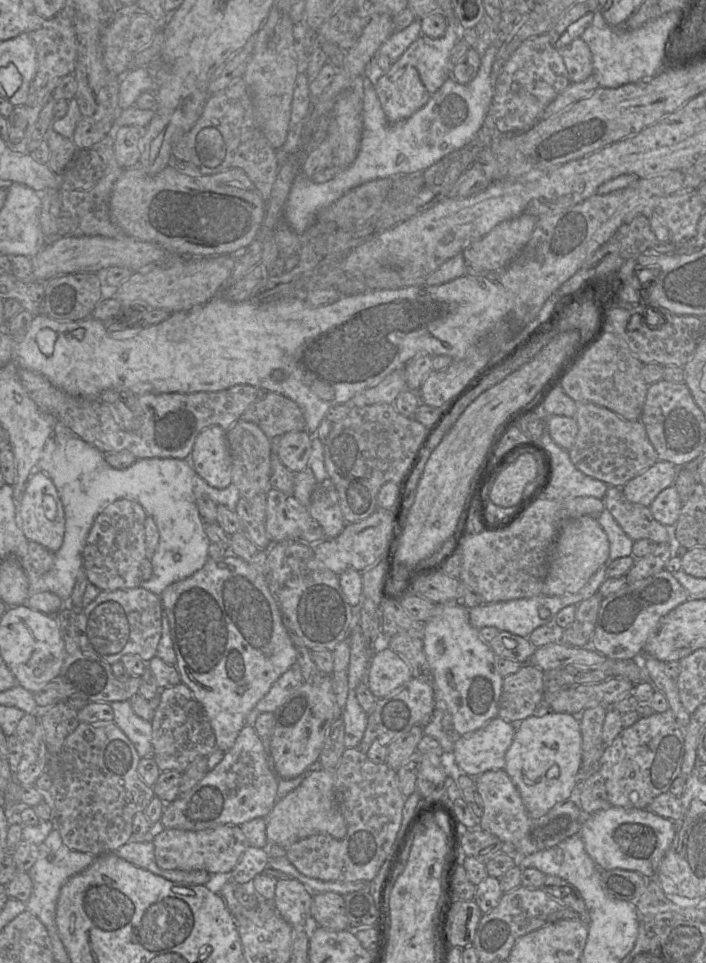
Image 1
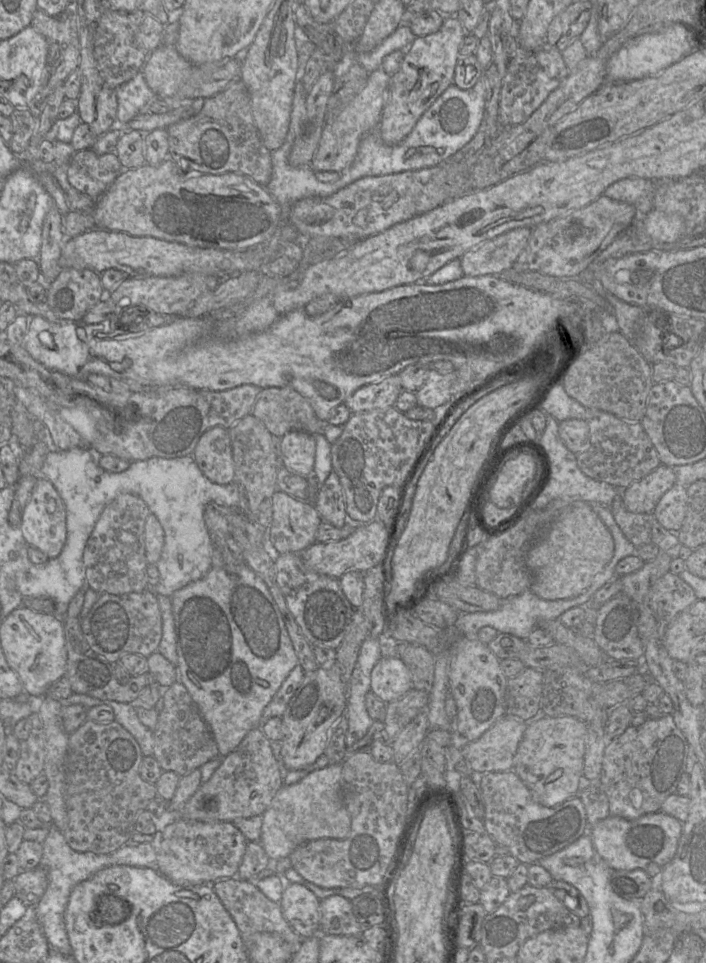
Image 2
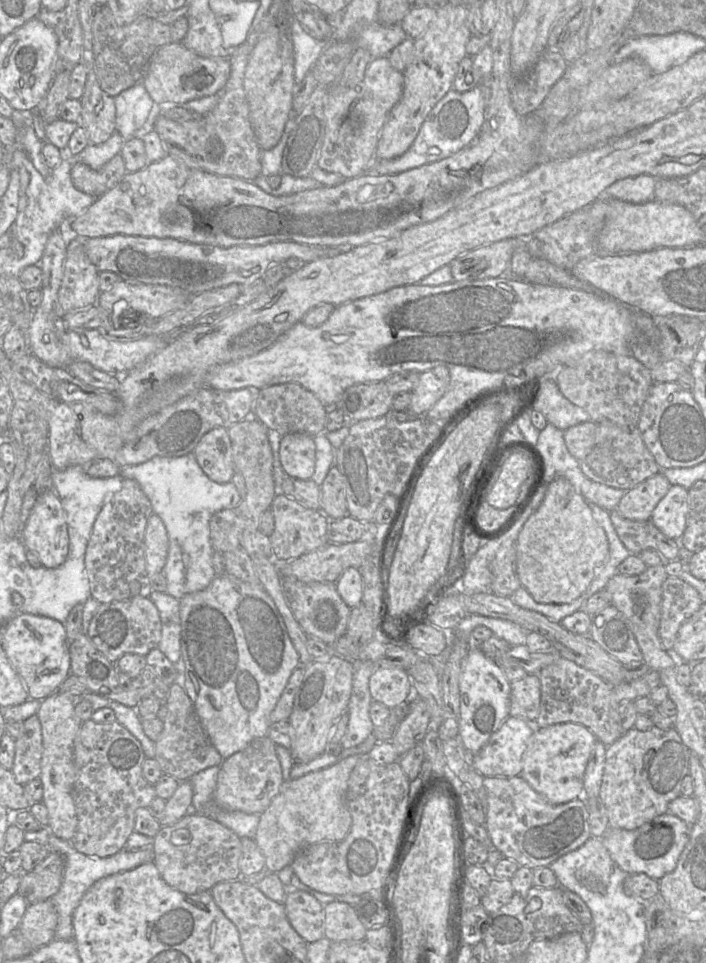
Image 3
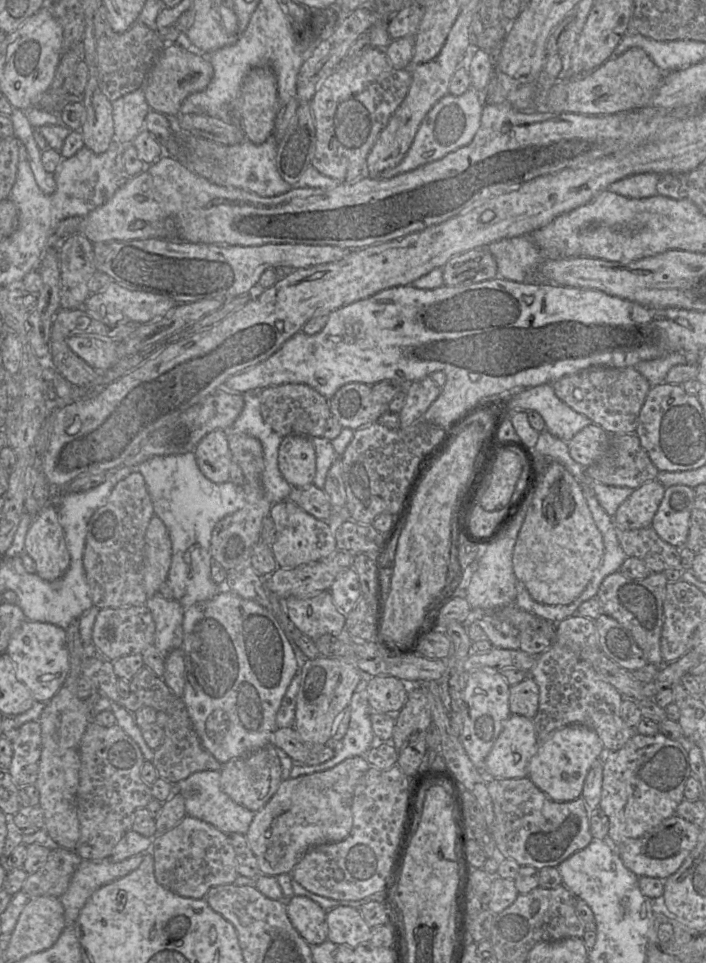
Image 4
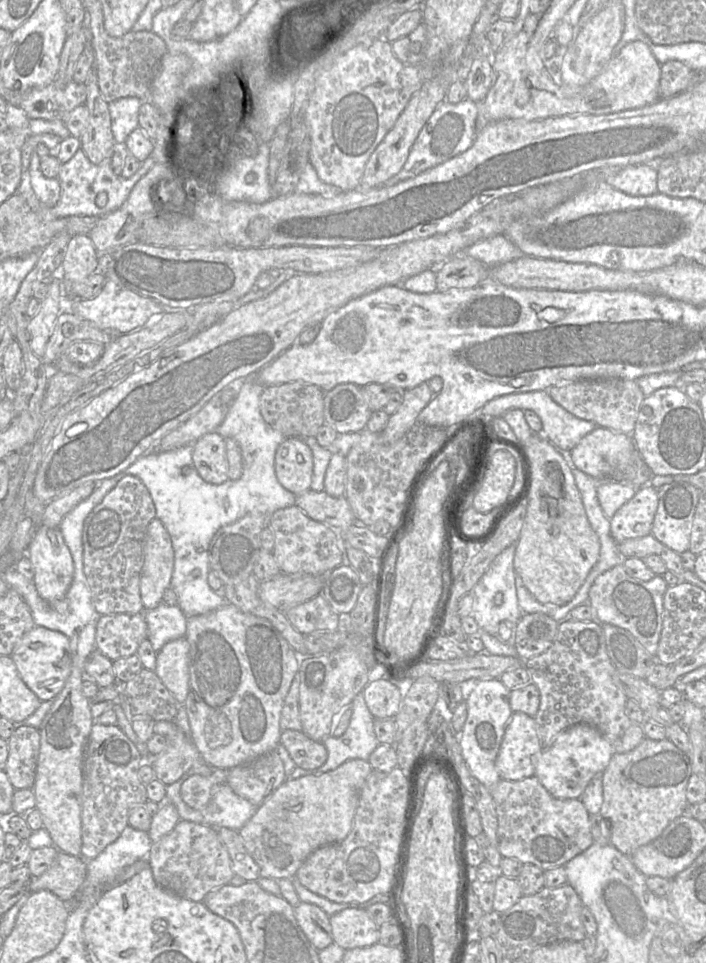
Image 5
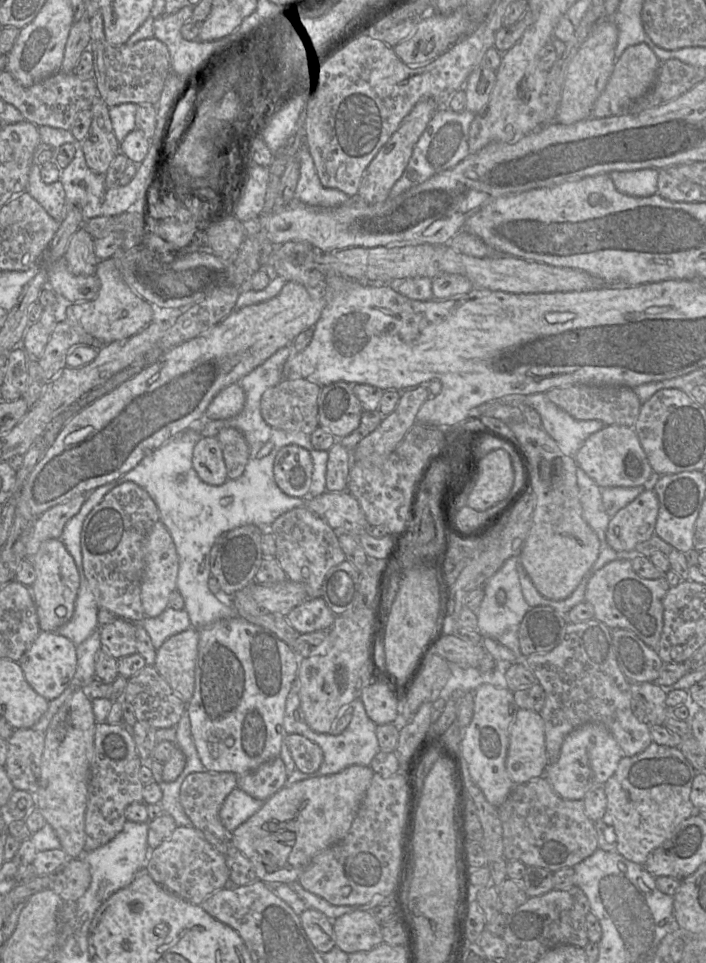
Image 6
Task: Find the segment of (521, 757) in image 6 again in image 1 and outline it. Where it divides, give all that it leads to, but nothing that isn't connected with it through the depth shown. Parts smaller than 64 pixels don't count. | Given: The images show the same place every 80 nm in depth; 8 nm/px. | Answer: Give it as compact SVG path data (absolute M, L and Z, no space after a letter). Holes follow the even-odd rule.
M500 717L473 732L455 734L454 761L472 779L492 769L504 769L505 755L514 734L515 726Z

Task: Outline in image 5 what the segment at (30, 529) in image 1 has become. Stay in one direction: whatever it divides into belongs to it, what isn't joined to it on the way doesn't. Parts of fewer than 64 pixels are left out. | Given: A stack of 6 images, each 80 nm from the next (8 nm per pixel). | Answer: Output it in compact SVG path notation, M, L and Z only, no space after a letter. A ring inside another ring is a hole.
M41 525L35 532L26 553L33 569L33 583L42 599L53 604L65 598L74 576L74 563L59 528Z

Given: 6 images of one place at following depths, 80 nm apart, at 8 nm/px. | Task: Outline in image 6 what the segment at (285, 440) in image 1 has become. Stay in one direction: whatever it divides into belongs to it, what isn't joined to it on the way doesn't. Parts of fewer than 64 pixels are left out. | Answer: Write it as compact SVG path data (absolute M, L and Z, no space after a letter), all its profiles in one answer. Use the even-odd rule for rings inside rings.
M297 445L282 447L274 461L275 482L288 496L306 498L312 482L313 462L310 453Z

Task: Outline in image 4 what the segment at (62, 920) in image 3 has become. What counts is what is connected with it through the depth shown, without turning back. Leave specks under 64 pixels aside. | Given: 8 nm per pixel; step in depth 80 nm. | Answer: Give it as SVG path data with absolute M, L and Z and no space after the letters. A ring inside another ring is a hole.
M143 854L134 855L121 862L81 860L68 890L58 899L64 907L65 924L76 924L81 909L100 887L125 877L136 870L143 861Z

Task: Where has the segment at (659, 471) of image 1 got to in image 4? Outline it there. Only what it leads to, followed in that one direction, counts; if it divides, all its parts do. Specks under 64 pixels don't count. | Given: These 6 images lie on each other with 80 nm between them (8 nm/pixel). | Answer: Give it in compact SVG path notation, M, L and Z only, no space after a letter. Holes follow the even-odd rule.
M656 479L633 490L613 516L615 527L636 530L651 526L665 490L666 487Z

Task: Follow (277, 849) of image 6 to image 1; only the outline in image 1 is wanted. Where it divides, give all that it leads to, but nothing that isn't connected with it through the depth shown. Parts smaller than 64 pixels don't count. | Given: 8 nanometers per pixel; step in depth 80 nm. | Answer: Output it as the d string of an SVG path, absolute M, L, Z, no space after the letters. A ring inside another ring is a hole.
M334 770L312 772L297 788L278 799L264 819L268 845L278 845L286 852L293 843L316 834L329 834L335 839L343 839L347 825L335 797Z

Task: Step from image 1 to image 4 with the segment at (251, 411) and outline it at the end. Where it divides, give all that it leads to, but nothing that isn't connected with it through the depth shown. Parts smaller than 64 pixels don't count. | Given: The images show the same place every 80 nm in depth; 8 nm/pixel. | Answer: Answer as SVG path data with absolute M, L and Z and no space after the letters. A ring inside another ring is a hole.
M284 384L267 387L259 393L263 420L281 437L303 435L310 438L322 437L328 418L331 416L329 399L306 384Z

